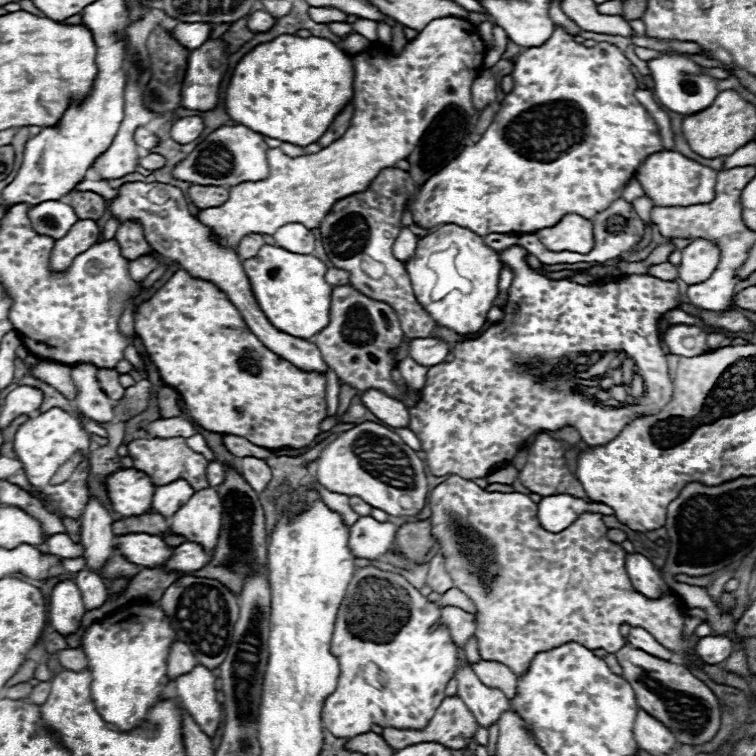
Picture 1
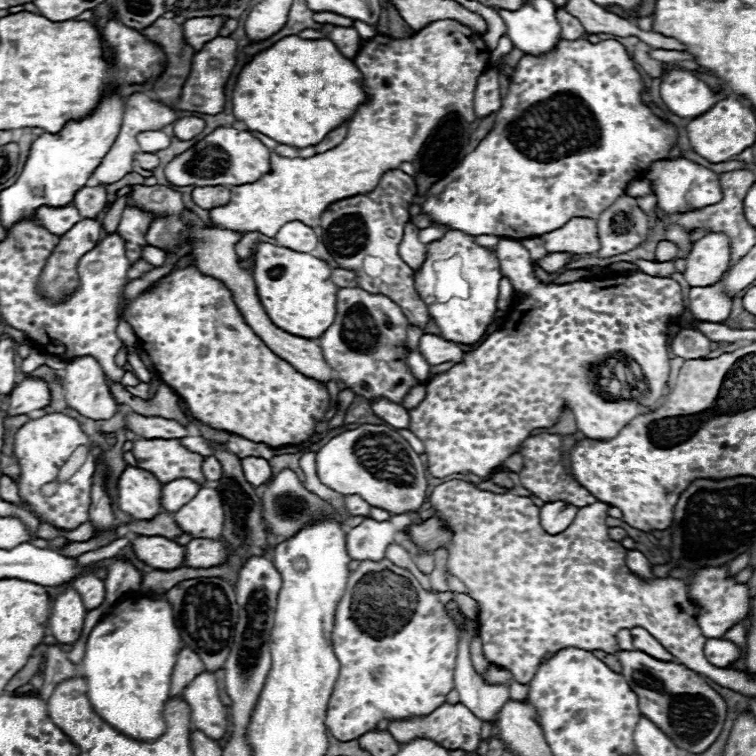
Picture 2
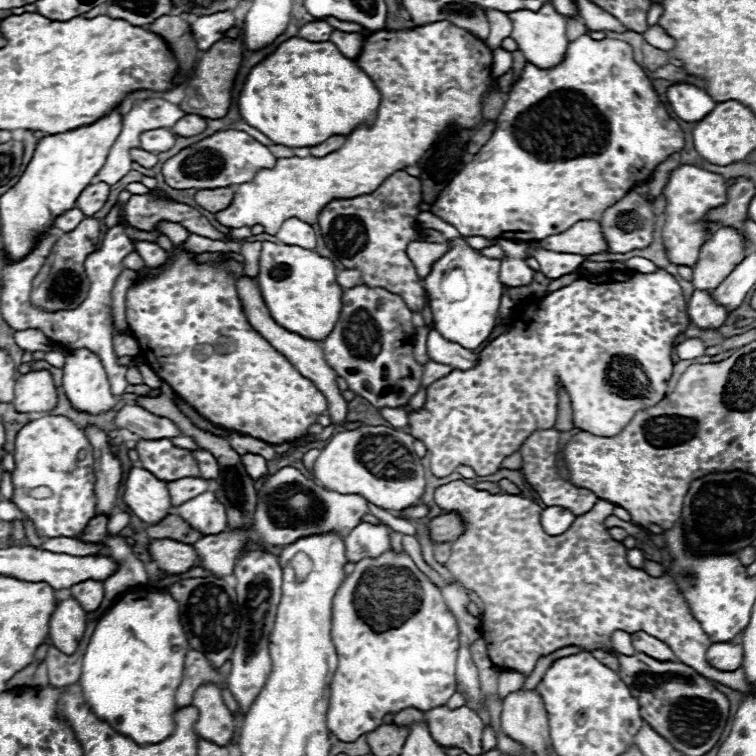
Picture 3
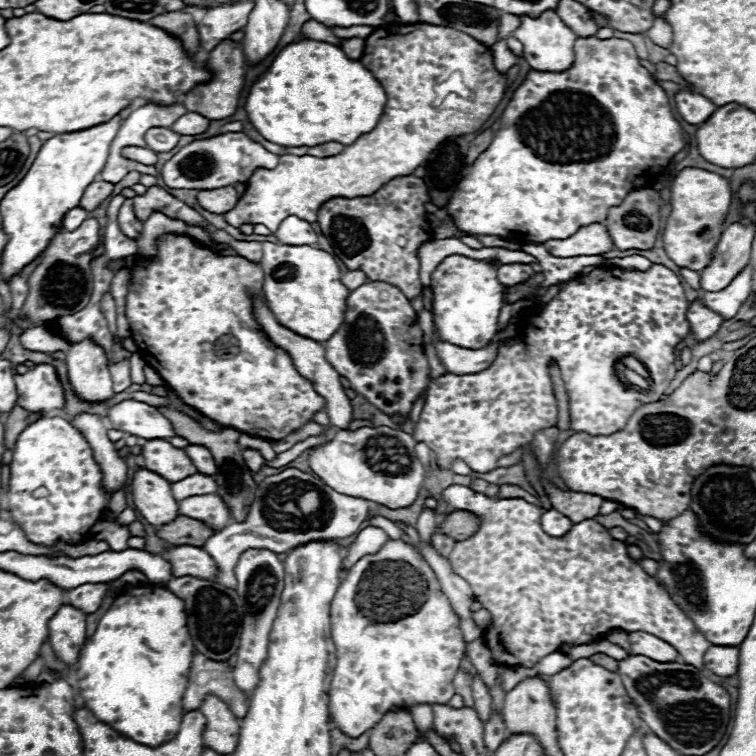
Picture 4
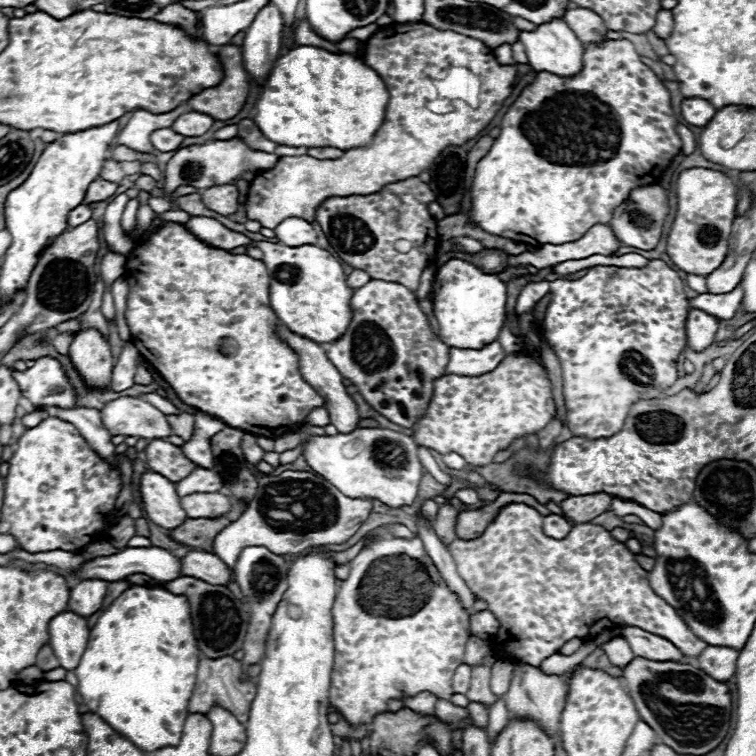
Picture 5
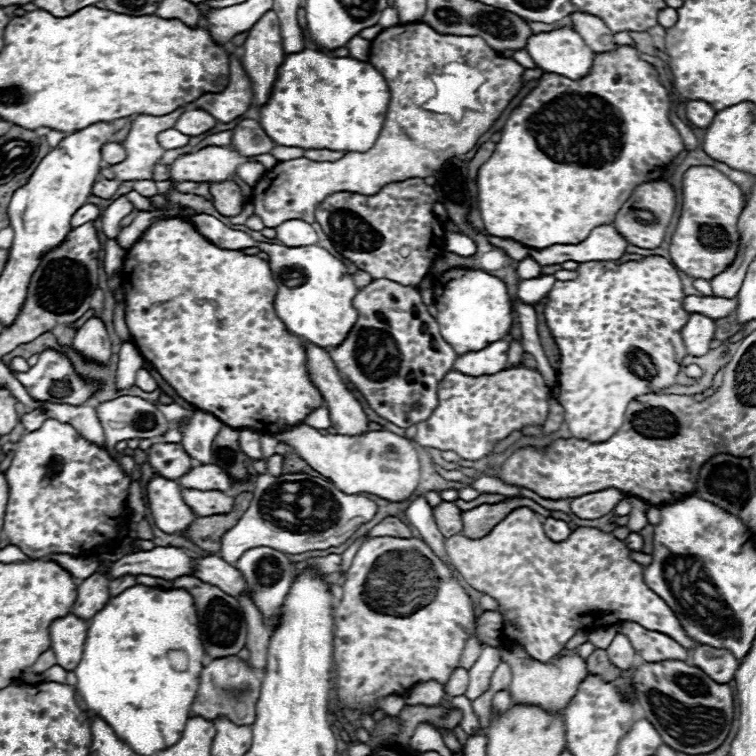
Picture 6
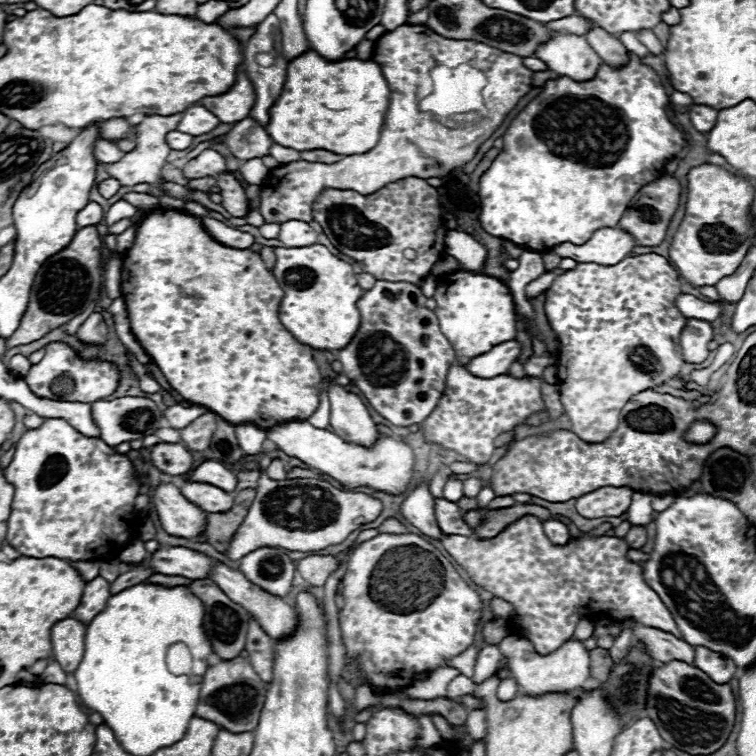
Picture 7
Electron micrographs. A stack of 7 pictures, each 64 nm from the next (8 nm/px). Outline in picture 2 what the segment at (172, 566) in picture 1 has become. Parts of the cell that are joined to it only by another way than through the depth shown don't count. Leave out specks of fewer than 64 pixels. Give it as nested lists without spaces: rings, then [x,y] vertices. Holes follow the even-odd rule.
[[[190,540],[184,546],[184,562],[186,568],[208,568],[222,564],[226,560],[226,550],[222,540]]]

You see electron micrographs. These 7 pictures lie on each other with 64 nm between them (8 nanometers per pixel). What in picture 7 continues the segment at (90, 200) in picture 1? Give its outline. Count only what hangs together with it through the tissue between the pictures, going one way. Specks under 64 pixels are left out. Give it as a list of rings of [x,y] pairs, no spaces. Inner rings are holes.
[[[106,178],[106,180],[102,180],[102,182],[98,184],[98,192],[100,192],[104,198],[114,196],[118,190],[120,190],[120,184],[118,184],[118,180],[114,180],[114,178]]]

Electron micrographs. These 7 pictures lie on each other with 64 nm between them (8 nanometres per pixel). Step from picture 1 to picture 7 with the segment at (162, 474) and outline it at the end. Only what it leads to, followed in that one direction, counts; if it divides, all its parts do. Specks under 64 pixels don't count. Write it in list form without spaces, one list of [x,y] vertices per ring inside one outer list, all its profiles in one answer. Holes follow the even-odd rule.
[[[160,442],[150,450],[152,464],[170,476],[180,476],[192,470],[192,452],[188,452],[182,444],[166,444]]]

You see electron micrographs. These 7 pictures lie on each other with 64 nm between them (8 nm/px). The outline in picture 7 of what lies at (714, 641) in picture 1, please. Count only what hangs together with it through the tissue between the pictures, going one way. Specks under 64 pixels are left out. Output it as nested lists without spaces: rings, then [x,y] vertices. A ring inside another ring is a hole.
[[[704,646],[694,648],[694,666],[706,672],[716,684],[730,682],[738,672],[738,666],[734,664],[734,660]]]

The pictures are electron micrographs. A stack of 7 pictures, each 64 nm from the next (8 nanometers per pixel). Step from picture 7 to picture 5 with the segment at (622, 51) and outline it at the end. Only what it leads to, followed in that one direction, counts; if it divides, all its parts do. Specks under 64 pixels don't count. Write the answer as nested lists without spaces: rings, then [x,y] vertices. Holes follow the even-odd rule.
[[[568,6],[564,12],[564,22],[574,30],[574,34],[578,36],[578,40],[590,44],[590,42],[602,42],[604,34],[606,34],[606,26],[602,22],[602,18],[594,12],[590,12],[588,8],[580,8],[580,6]]]

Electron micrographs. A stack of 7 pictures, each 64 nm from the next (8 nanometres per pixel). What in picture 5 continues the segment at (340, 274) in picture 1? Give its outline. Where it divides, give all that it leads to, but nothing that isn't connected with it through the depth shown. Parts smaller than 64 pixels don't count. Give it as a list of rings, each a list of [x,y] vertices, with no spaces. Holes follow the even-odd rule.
[[[352,270],[352,274],[348,274],[348,278],[346,278],[346,284],[350,284],[350,288],[354,288],[354,290],[364,286],[366,282],[370,282],[370,276],[364,270]]]

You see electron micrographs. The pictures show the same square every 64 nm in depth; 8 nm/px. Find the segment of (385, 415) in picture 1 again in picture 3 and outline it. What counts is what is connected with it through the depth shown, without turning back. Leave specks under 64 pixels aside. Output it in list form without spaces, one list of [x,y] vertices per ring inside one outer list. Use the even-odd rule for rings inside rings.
[[[380,408],[378,412],[380,412],[382,418],[388,420],[394,428],[408,426],[408,412],[406,412],[406,408]]]

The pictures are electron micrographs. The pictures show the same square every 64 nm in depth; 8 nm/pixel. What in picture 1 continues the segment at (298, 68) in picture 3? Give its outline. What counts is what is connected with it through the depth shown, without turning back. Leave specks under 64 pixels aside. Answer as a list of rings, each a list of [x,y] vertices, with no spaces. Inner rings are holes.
[[[282,34],[258,44],[240,58],[232,72],[224,98],[226,112],[234,122],[282,142],[296,146],[318,142],[354,94],[354,68],[350,60],[334,42],[316,36],[298,38]]]

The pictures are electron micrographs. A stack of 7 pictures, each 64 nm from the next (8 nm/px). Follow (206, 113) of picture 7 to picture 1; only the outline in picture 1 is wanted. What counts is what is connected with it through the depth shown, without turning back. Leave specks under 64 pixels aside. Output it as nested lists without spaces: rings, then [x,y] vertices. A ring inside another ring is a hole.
[[[188,116],[188,118],[180,118],[178,122],[172,124],[170,128],[170,136],[172,140],[176,140],[178,144],[190,144],[192,140],[196,140],[204,130],[204,122],[198,116]]]

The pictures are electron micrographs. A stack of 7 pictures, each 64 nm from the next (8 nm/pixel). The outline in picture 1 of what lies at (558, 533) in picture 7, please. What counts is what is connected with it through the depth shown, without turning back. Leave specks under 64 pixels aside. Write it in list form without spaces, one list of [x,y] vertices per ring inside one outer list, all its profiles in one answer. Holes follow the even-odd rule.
[[[558,494],[558,496],[544,496],[538,502],[538,520],[542,528],[548,532],[562,532],[568,528],[582,512],[602,512],[602,514],[614,514],[606,504],[596,504],[596,502],[584,502],[574,496]]]

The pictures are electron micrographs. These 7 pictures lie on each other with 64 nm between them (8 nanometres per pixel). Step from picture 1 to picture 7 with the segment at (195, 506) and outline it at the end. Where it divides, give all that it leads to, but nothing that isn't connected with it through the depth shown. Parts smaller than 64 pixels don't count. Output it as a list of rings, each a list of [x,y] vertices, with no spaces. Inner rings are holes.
[[[186,482],[182,488],[182,494],[186,500],[190,500],[192,504],[196,504],[198,508],[202,508],[208,514],[214,512],[228,512],[234,504],[234,498],[210,484],[196,484],[196,482]]]

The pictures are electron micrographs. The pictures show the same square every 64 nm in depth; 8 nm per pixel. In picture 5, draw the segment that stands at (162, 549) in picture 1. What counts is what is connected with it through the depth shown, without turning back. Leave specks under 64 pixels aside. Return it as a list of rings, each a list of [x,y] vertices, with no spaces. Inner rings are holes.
[[[188,548],[188,554],[180,558],[182,564],[182,576],[198,576],[198,580],[206,580],[210,584],[226,584],[230,580],[230,570],[224,566],[224,562],[204,550]]]

